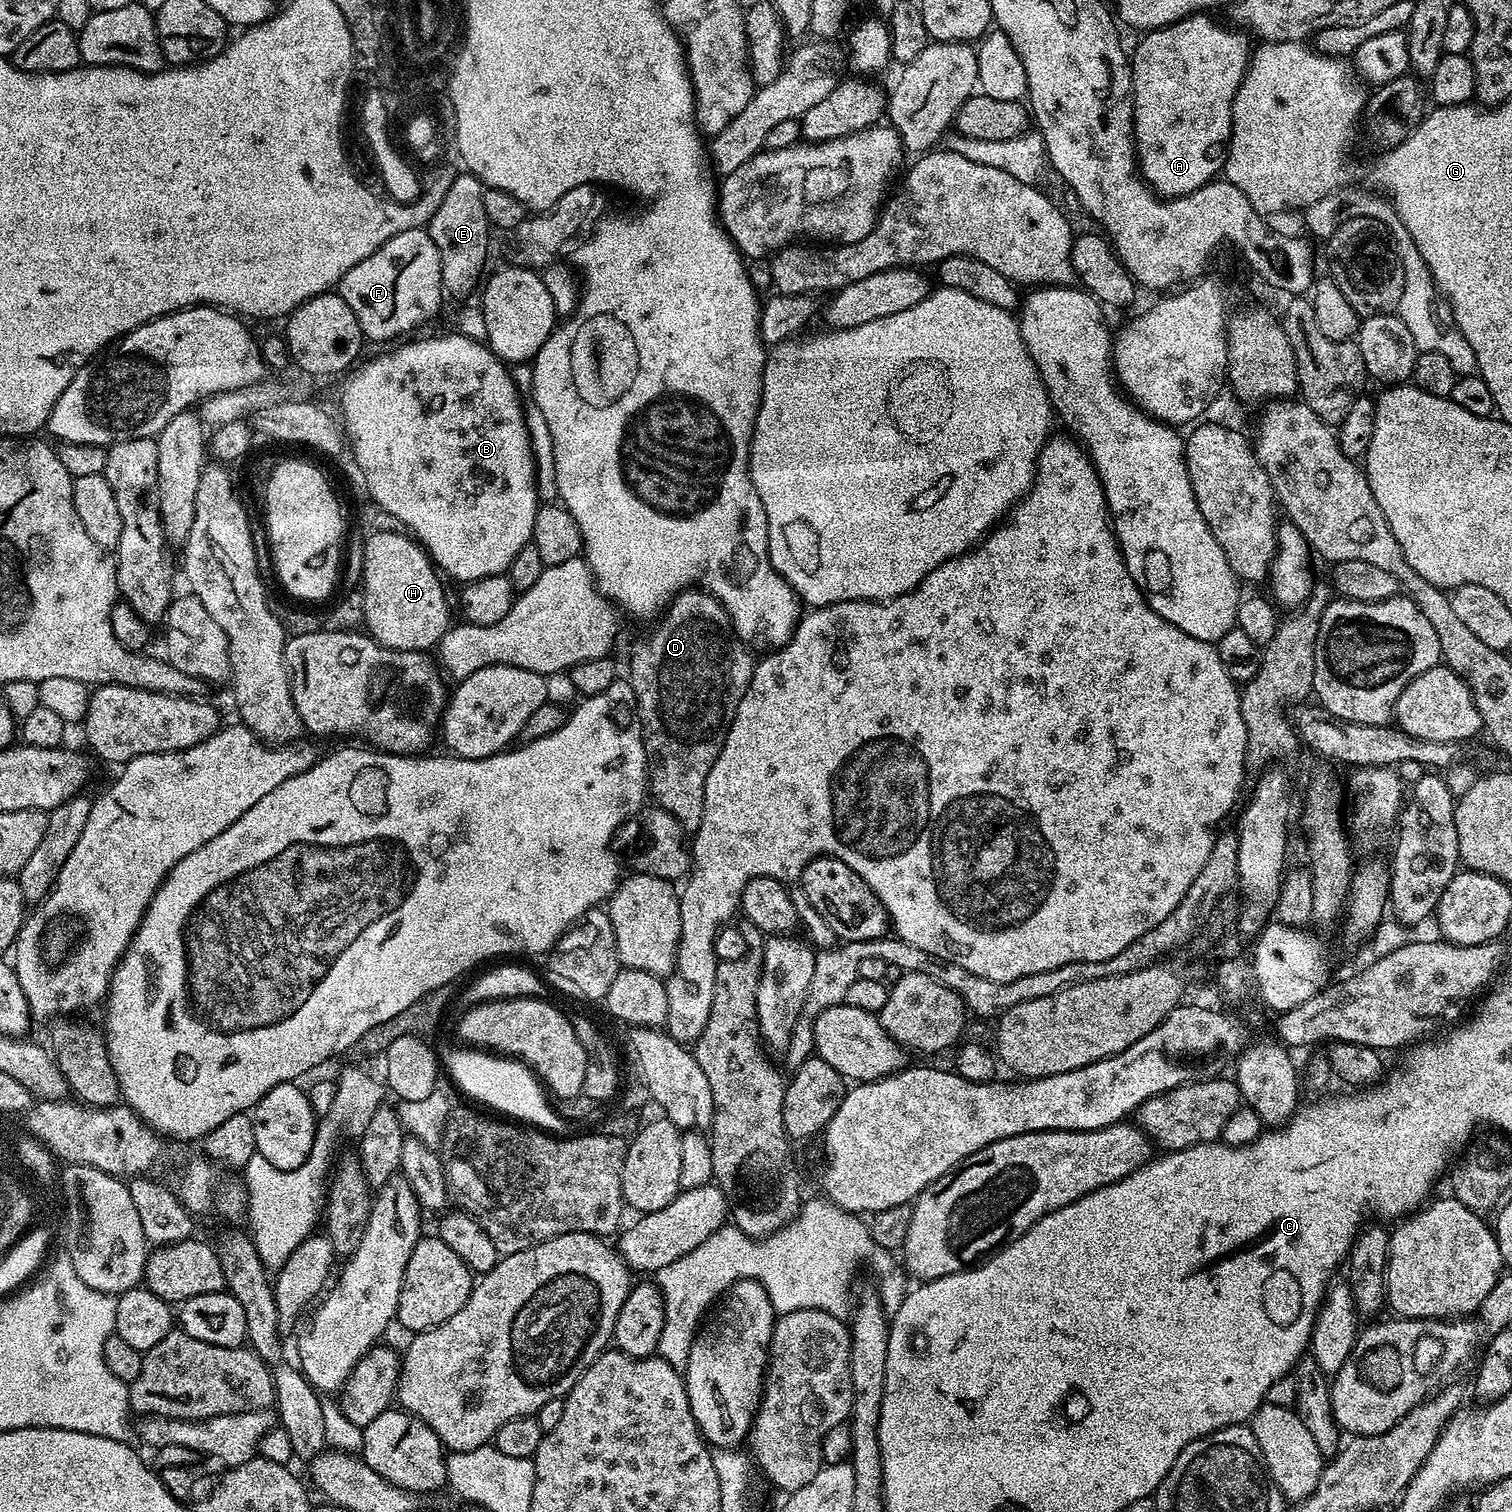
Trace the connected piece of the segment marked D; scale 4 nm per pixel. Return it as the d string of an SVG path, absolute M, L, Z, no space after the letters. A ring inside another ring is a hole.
M703 590L677 592L656 622L633 646L626 676L636 695L636 709L644 731L651 795L654 800L656 796L655 803L659 807L676 816L685 830L695 830L702 818L704 787L710 766L714 766L718 754L722 754L726 734L734 722L734 714L738 714L738 702L742 702L742 694L746 694L752 681L753 653L736 637L722 602Z

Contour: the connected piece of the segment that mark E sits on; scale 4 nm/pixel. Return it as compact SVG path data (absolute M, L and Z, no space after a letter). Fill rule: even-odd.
M471 174L453 175L452 185L442 198L438 210L426 225L434 246L438 246L438 258L442 262L442 282L445 293L464 296L472 287L479 285L480 274L488 260L488 230L490 223L483 206L484 184Z

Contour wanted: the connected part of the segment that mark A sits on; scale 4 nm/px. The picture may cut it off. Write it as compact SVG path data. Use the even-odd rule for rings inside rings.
M1208 14L1185 16L1182 20L1167 24L1165 28L1153 28L1145 31L1141 35L1144 37L1137 42L1136 49L1131 49L1130 52L1130 63L1132 65L1132 134L1136 138L1138 172L1139 175L1143 176L1144 181L1149 184L1152 191L1164 198L1188 196L1194 190L1205 187L1223 169L1224 158L1228 155L1228 140L1232 137L1232 103L1238 94L1238 86L1248 69L1250 43L1248 44L1249 37L1243 31L1233 30L1231 27L1228 27L1229 29L1223 28L1218 21L1211 20L1210 17L1211 15Z

